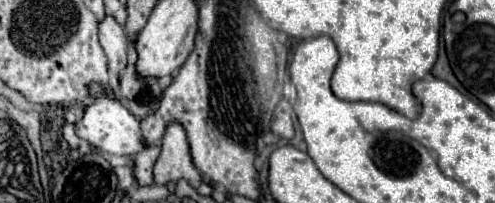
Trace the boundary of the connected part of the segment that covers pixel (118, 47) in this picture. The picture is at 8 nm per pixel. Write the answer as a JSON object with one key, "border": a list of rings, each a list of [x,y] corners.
{"border":[[[106,17],[100,23],[100,45],[108,57],[108,71],[112,79],[118,79],[120,71],[126,67],[126,49],[128,49],[128,35],[116,23],[114,17]]]}

